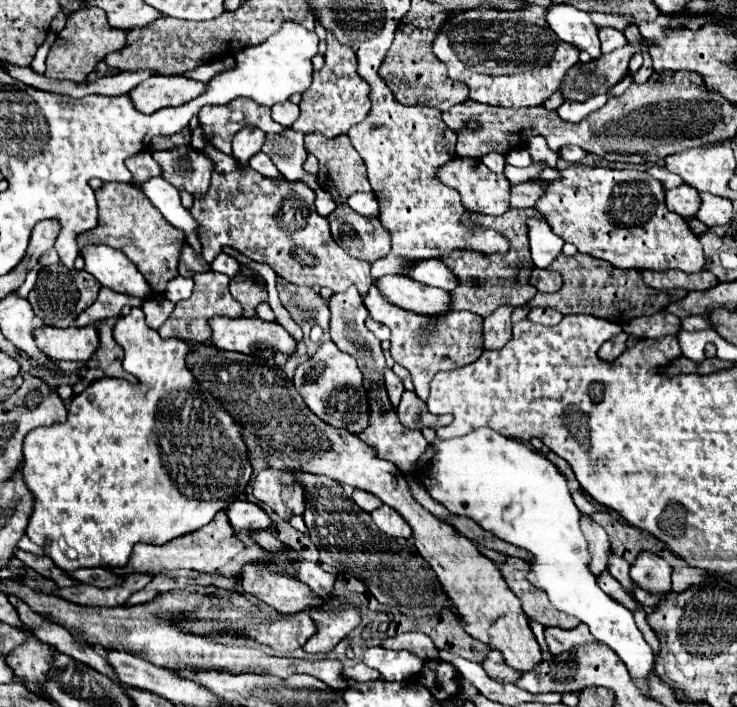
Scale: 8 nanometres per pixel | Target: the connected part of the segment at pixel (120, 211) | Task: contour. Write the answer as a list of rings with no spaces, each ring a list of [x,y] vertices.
[[[107,182],[95,194],[99,204],[99,224],[93,232],[85,232],[85,236],[79,236],[79,248],[87,244],[105,244],[121,250],[137,266],[151,290],[155,294],[163,294],[165,284],[179,274],[177,264],[181,256],[181,246],[185,244],[185,234],[173,228],[147,200],[147,196],[135,186],[131,188],[131,184]]]

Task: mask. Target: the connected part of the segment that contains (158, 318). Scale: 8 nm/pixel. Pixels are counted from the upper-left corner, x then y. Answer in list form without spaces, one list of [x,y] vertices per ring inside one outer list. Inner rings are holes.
[[[157,296],[157,298],[147,298],[143,302],[143,312],[147,316],[147,326],[153,330],[159,330],[159,326],[171,316],[173,312],[173,302],[165,296]]]

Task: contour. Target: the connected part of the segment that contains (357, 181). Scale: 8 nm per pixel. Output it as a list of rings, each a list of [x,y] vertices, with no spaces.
[[[313,132],[313,134],[305,136],[305,148],[313,156],[317,156],[317,160],[319,160],[317,180],[319,180],[321,188],[327,190],[337,204],[345,202],[347,196],[351,196],[353,192],[371,192],[369,180],[367,180],[367,172],[365,172],[365,162],[357,154],[357,150],[349,144],[349,136],[347,134],[341,134],[341,136],[331,140],[331,138],[325,138],[319,132]]]

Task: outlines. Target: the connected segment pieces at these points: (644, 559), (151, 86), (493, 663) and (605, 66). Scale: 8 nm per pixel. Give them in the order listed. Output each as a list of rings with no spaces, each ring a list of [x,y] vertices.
[[[641,552],[631,564],[631,578],[643,590],[663,596],[671,592],[671,566],[653,552]]]
[[[153,76],[129,92],[133,106],[143,114],[153,114],[167,106],[181,106],[203,92],[205,84],[183,76]]]
[[[489,650],[485,660],[483,660],[483,670],[487,672],[489,678],[507,684],[507,682],[517,682],[521,678],[519,672],[513,672],[513,668],[509,668],[507,664],[501,662],[501,652],[493,652]]]
[[[641,38],[639,44],[627,42],[623,48],[617,48],[599,60],[591,60],[585,66],[573,66],[567,72],[565,82],[561,82],[561,92],[567,100],[577,102],[583,102],[593,94],[607,94],[623,76],[629,74],[629,60],[651,46],[655,46],[653,40]]]

